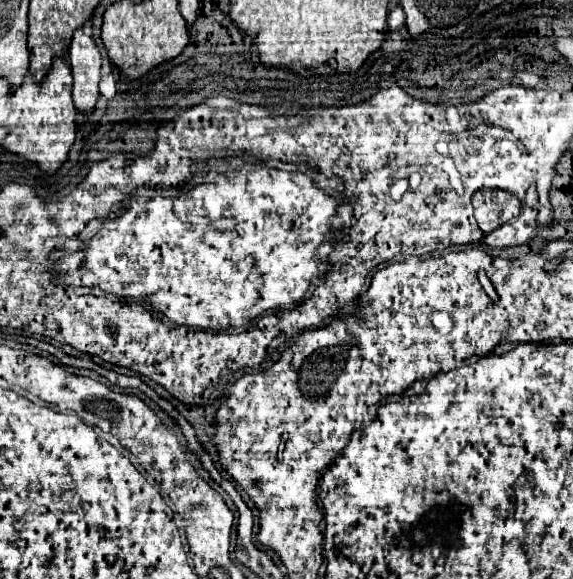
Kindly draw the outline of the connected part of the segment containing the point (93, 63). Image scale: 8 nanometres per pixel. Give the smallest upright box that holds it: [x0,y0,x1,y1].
[69,28,101,112]

